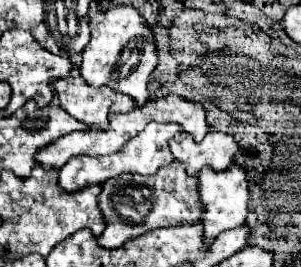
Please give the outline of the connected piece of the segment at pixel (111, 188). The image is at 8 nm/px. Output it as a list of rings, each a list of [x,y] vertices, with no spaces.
[[[172,162],[162,166],[156,174],[144,178],[142,174],[118,174],[102,186],[100,210],[106,220],[106,230],[98,238],[104,248],[118,248],[124,242],[146,234],[156,228],[168,228],[178,224],[200,222],[200,190],[196,186],[198,178],[186,174],[184,162]]]

